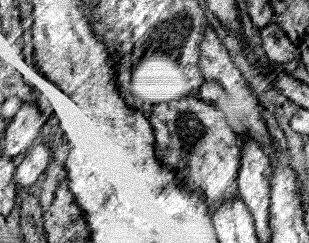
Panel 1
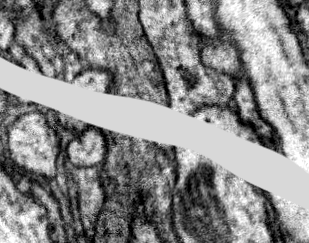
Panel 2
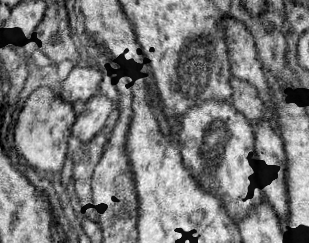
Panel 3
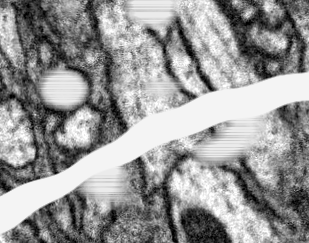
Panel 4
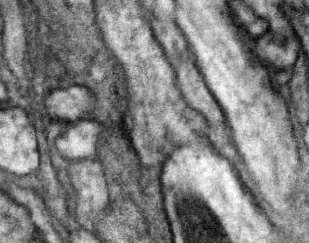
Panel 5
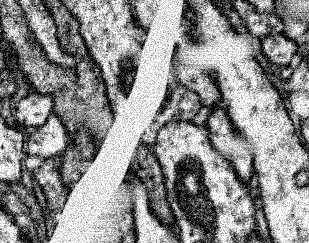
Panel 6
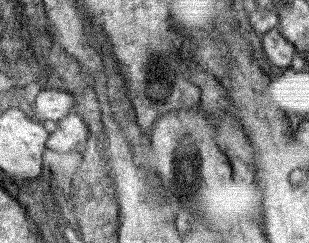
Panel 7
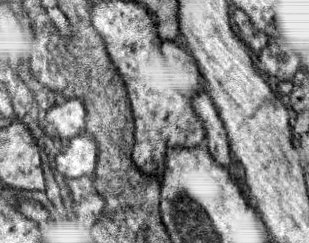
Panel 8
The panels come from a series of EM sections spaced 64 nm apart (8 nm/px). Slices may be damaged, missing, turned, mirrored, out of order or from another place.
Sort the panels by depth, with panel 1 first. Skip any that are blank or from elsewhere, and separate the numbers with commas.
1, 3, 7, 6, 2, 8, 5, 4

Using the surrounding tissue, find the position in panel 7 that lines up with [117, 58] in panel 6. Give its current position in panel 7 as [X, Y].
[148, 63]

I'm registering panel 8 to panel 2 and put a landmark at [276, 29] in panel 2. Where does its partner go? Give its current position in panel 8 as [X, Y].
[243, 70]

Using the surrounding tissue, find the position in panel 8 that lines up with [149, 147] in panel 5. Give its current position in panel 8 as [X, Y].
[150, 164]

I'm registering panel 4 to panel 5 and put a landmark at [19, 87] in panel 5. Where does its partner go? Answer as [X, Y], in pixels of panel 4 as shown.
[12, 73]

